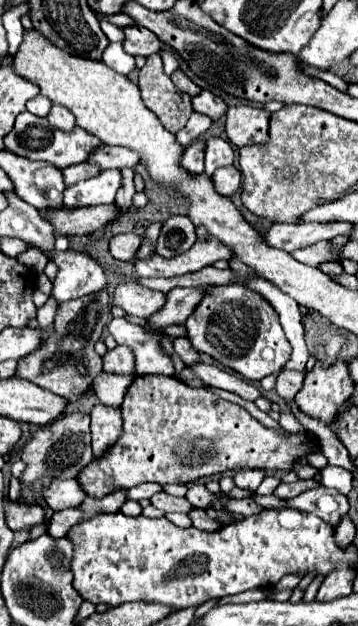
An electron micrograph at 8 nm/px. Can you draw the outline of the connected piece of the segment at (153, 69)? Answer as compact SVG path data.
M150 54L146 58L146 64L140 70L140 80L138 80L142 100L144 104L154 110L154 114L160 118L166 130L178 132L182 126L186 126L190 114L192 114L192 104L190 96L176 90L172 80L164 74L164 64L162 64L162 54Z

